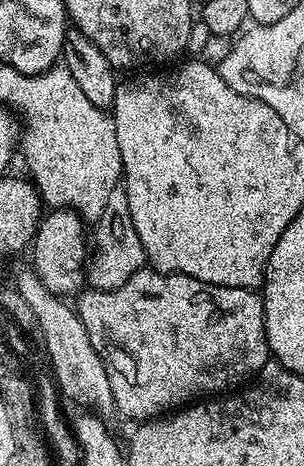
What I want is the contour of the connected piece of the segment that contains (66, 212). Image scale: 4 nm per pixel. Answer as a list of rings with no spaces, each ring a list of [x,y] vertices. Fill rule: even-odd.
[[[55,209],[48,212],[39,224],[31,246],[31,264],[43,279],[43,287],[62,299],[80,294],[87,285],[87,229],[76,212],[69,209]]]

